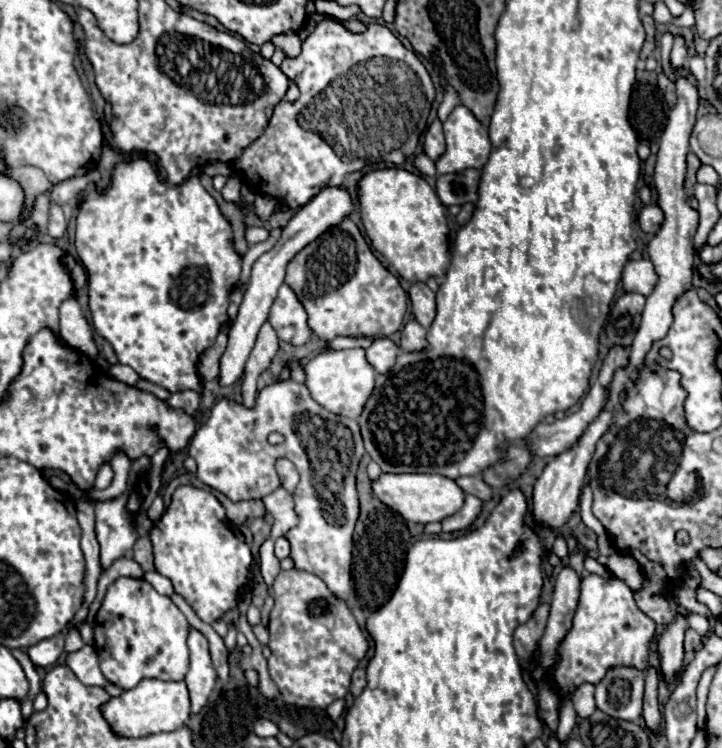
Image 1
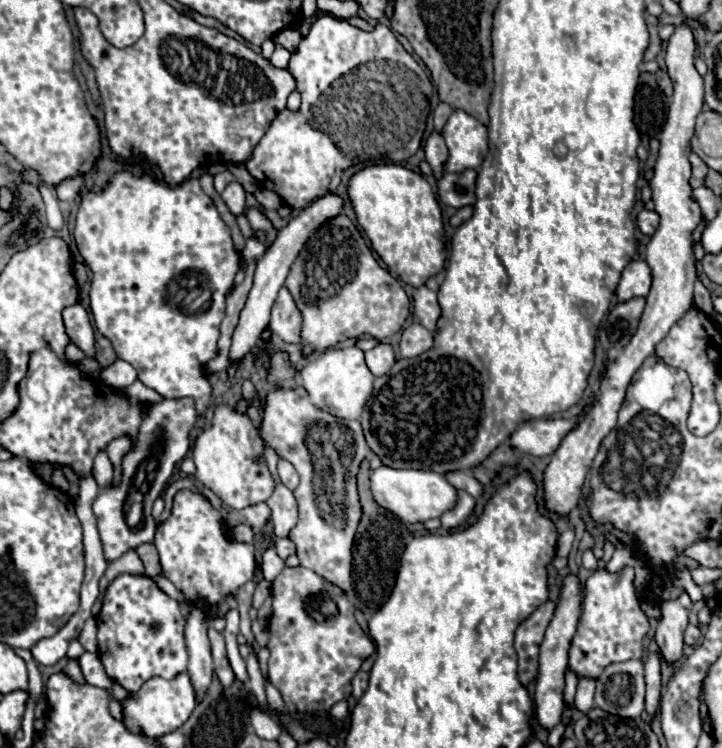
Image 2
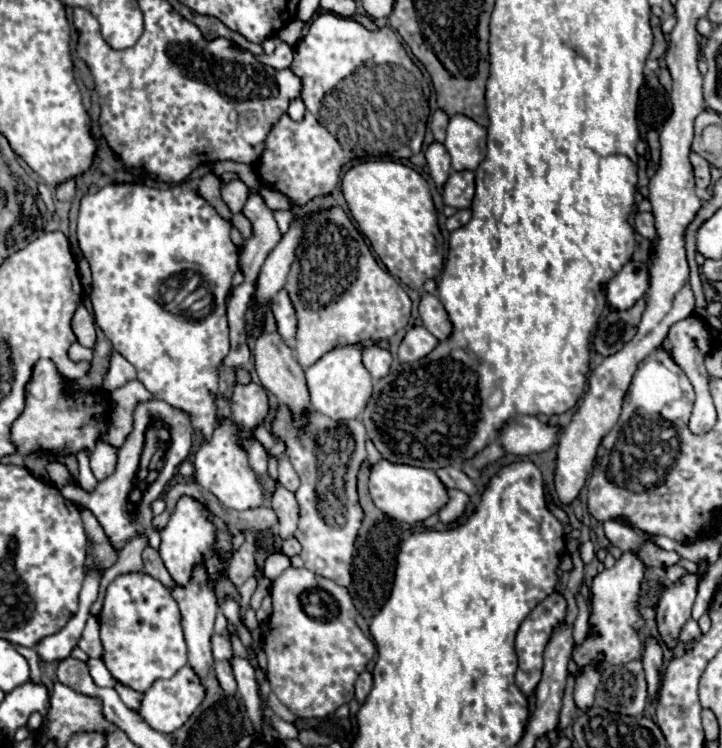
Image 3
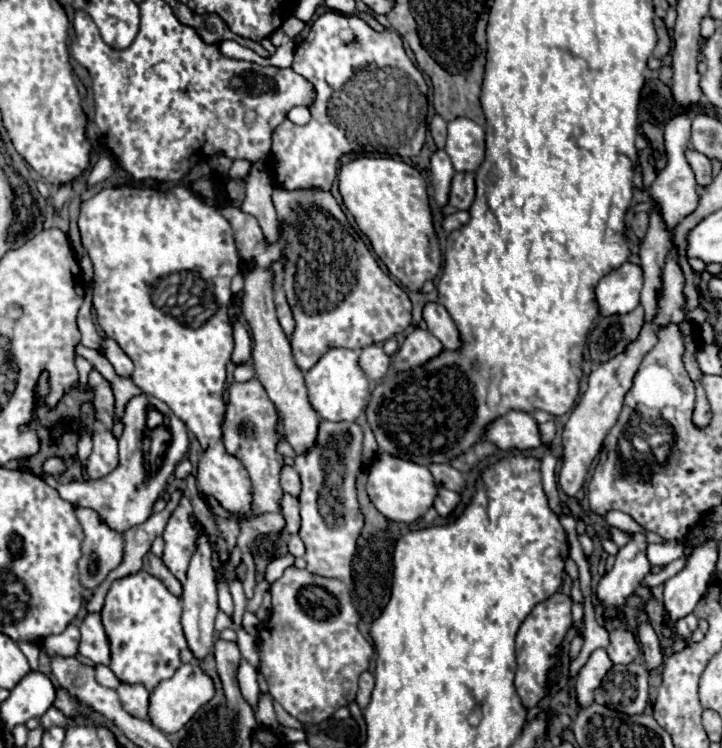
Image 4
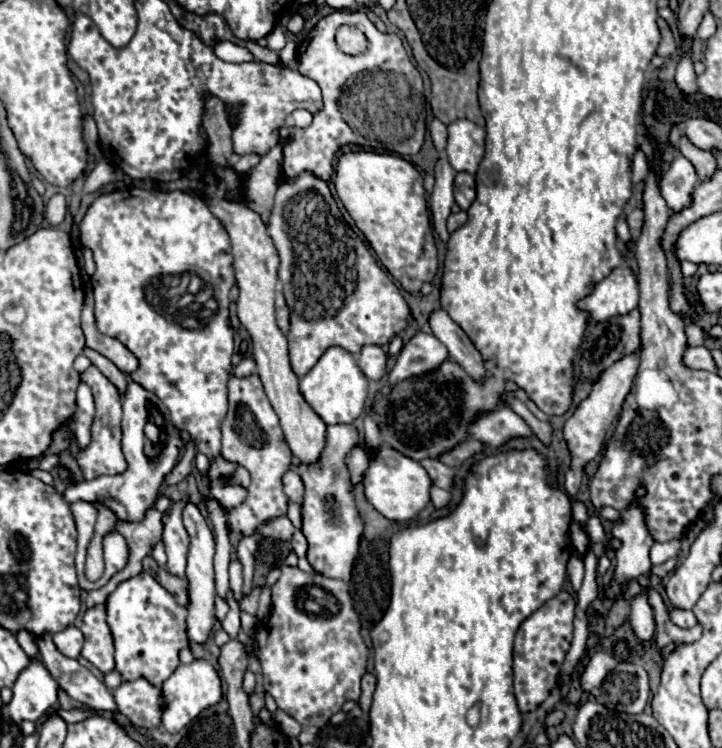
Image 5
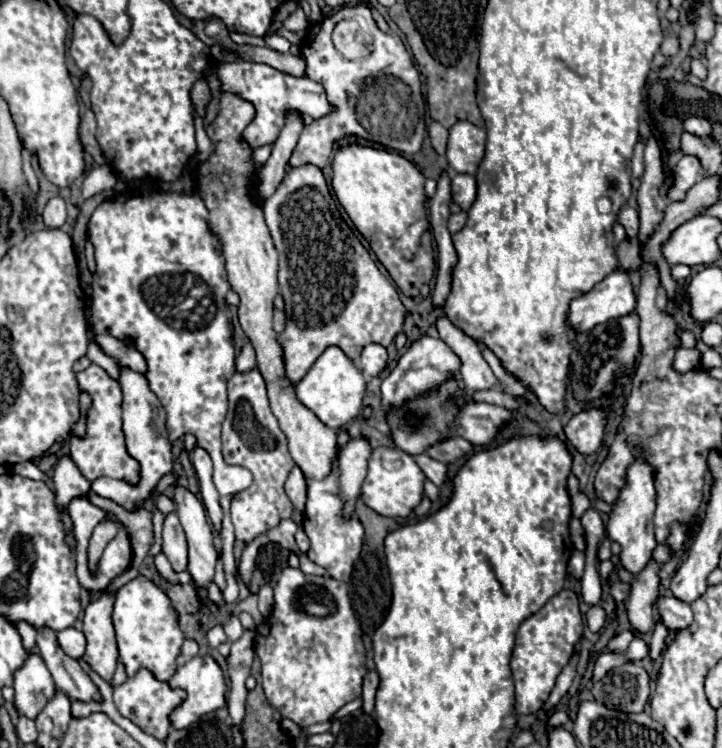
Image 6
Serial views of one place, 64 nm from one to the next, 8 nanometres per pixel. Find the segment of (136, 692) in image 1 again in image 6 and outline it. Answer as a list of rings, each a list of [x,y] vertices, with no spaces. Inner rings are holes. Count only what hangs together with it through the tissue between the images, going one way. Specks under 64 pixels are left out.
[[[194,656],[190,662],[184,662],[176,674],[170,680],[172,688],[184,688],[188,698],[176,712],[172,712],[172,726],[174,728],[186,728],[192,722],[200,720],[204,714],[222,710],[226,706],[226,680],[224,670],[218,666],[218,662],[212,656]]]

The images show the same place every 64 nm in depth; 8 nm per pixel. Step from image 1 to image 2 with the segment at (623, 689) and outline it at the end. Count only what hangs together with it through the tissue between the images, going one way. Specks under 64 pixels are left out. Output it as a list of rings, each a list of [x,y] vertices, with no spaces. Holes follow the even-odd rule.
[[[640,660],[610,664],[596,680],[596,706],[624,718],[638,718],[644,710],[644,666]]]

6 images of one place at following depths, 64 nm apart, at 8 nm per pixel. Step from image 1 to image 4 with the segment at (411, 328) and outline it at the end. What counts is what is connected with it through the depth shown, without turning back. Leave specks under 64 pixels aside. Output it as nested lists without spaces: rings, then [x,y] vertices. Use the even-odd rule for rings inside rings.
[[[416,328],[412,334],[408,334],[404,344],[396,352],[394,368],[396,368],[396,372],[402,372],[402,370],[412,370],[412,368],[424,366],[426,362],[440,356],[442,350],[444,350],[444,346],[440,344],[438,338],[434,338],[428,330]]]

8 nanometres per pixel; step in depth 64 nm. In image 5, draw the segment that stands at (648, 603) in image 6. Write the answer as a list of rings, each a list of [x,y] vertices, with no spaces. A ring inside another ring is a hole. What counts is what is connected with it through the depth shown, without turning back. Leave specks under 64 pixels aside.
[[[640,592],[630,604],[630,624],[640,642],[654,638],[654,610],[648,604],[648,594]]]

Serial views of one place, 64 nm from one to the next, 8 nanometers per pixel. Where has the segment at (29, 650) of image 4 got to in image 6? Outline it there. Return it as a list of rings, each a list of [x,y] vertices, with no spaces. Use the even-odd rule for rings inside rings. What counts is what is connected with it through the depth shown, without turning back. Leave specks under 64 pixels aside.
[[[18,622],[16,628],[18,628],[20,636],[22,636],[24,648],[26,648],[26,650],[32,650],[34,644],[36,644],[36,628],[34,628],[32,624],[28,624],[28,622]]]

